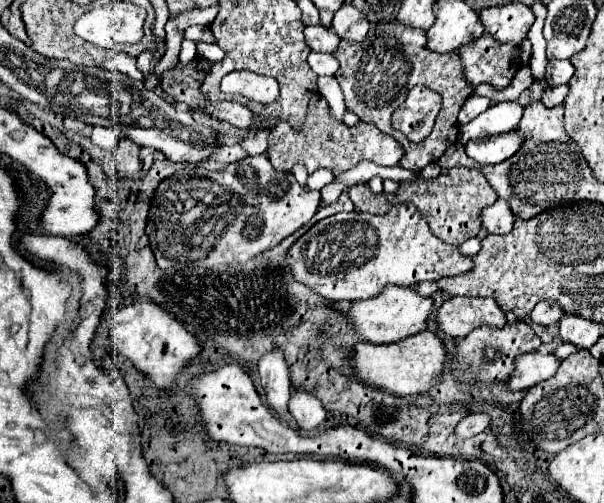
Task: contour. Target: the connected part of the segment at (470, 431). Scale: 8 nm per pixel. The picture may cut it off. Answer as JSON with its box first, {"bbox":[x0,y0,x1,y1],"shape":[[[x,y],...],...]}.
{"bbox":[456,413,490,439],"shape":[[[472,413],[458,423],[456,435],[462,437],[462,439],[468,439],[468,437],[474,437],[474,435],[482,433],[488,425],[490,425],[490,415],[488,413]]]}

